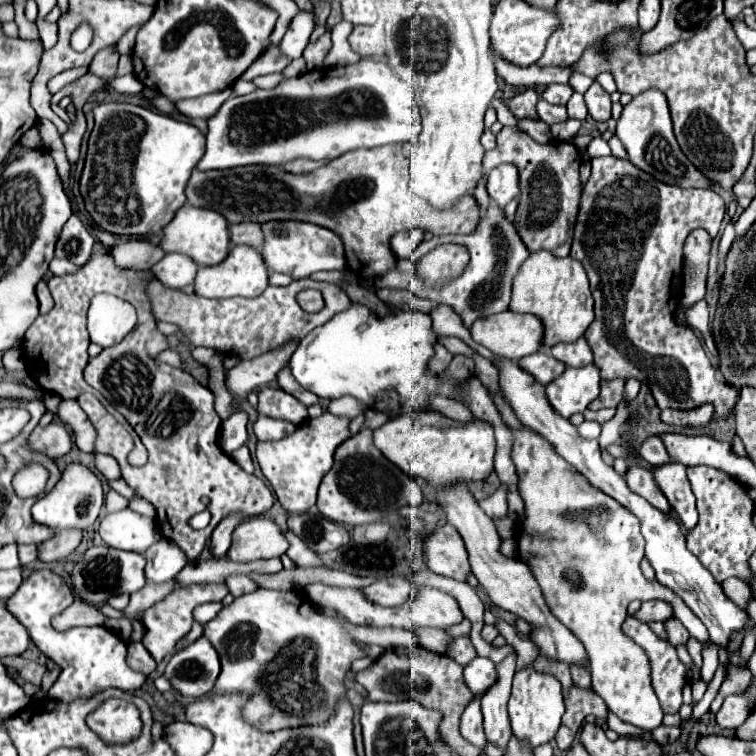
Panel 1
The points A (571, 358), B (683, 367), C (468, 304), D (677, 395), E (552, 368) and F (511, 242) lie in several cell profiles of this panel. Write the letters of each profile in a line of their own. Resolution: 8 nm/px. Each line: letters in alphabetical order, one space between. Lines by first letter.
A
B D
C F
E

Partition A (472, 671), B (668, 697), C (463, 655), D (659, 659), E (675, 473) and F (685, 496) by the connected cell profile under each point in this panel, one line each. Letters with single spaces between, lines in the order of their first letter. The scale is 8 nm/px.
A
B D
C
E F

